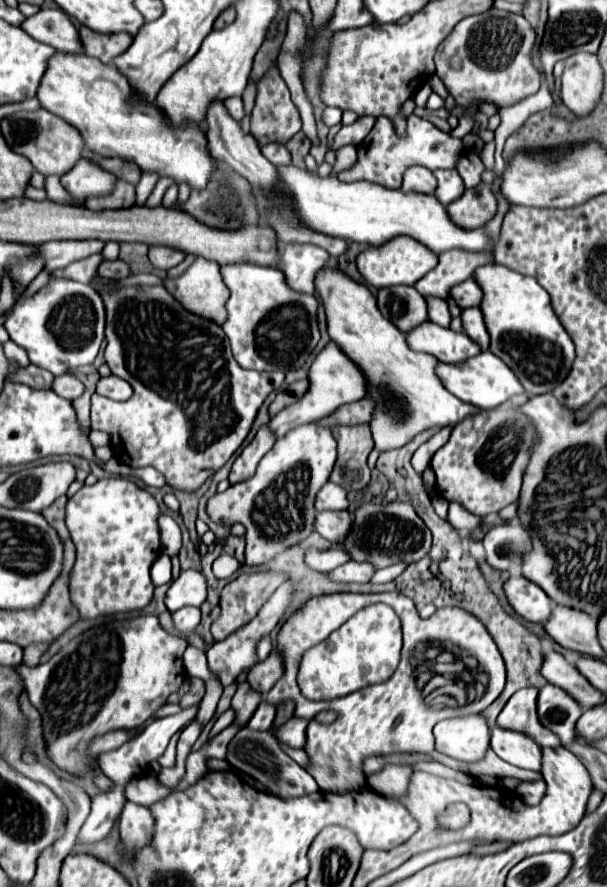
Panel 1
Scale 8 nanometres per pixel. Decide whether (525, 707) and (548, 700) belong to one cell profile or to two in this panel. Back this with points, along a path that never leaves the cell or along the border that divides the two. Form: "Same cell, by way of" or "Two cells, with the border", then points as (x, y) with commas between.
Two cells, with the border (539, 689), (538, 698), (536, 699), (539, 720), (545, 728), (548, 728), (559, 737), (561, 745)

